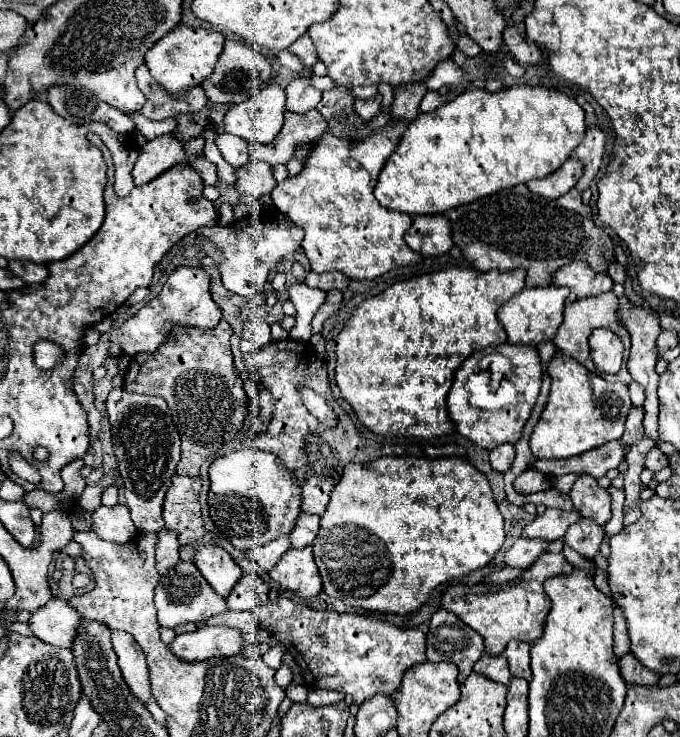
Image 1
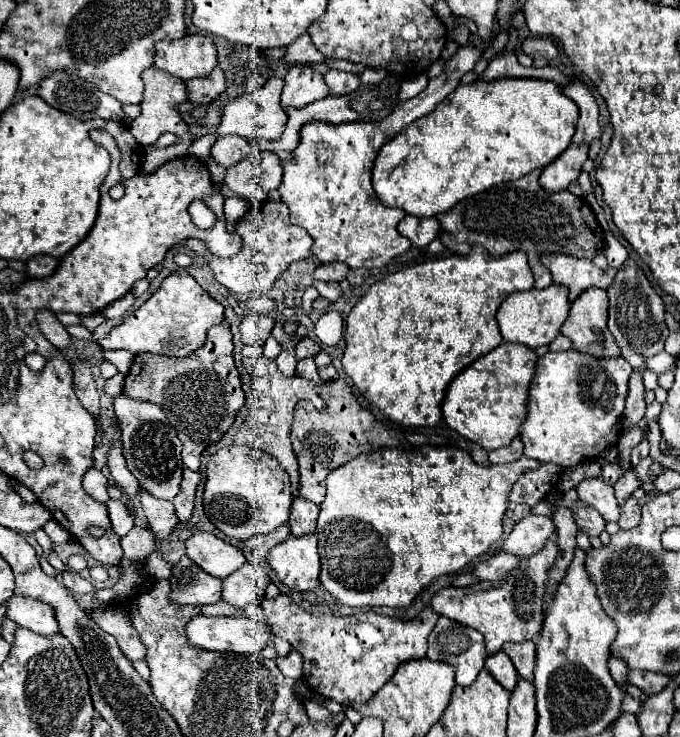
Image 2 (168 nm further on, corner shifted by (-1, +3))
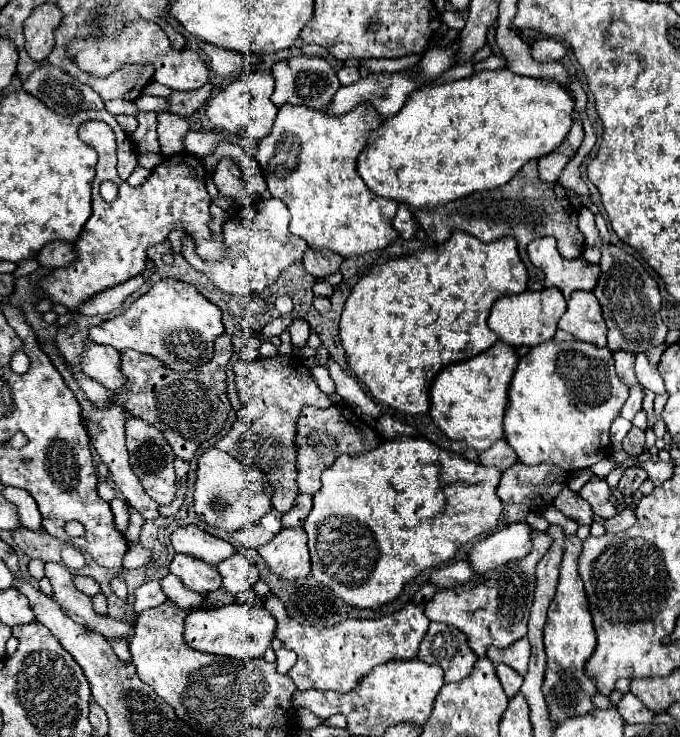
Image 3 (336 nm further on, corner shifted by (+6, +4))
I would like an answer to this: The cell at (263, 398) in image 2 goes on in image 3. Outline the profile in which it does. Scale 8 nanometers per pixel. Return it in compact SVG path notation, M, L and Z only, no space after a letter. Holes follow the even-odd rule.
M278 353L270 359L258 357L254 361L236 361L232 369L236 375L241 408L230 433L216 441L214 447L226 451L248 467L260 469L272 487L272 507L280 513L286 513L300 493L296 485L298 471L294 445L298 415L306 405L330 407L332 401L318 389L310 369L302 363L302 359L292 357L292 353Z

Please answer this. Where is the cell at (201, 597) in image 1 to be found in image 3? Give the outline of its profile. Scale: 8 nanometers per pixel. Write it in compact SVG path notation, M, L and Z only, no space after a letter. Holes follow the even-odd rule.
M176 555L170 563L170 571L180 577L180 581L196 591L196 593L210 593L222 587L222 577L216 567L210 567L210 563L202 563L202 559L188 557L188 555Z

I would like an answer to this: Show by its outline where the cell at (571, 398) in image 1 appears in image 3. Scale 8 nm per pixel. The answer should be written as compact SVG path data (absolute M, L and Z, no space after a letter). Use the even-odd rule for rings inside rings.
M548 341L532 347L514 371L504 413L504 437L526 465L548 463L564 471L586 469L608 457L610 423L626 399L628 385L618 379L608 347L582 341Z

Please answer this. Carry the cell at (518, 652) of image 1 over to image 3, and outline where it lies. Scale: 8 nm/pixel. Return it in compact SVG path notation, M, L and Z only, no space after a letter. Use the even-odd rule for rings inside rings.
M524 639L512 643L506 649L498 649L498 647L490 647L488 649L488 659L498 665L504 663L508 667L512 667L514 671L518 671L520 675L526 675L528 671L528 659L530 659L530 643Z

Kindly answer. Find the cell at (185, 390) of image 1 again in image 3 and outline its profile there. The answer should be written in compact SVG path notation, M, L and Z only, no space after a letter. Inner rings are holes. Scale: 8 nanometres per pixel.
M224 333L216 339L214 357L210 363L196 367L188 373L176 373L166 369L158 359L144 353L122 349L122 373L128 377L128 391L118 397L118 403L132 415L162 431L174 455L190 461L202 441L212 439L230 413L230 401L226 395L226 365L232 357L230 337Z

